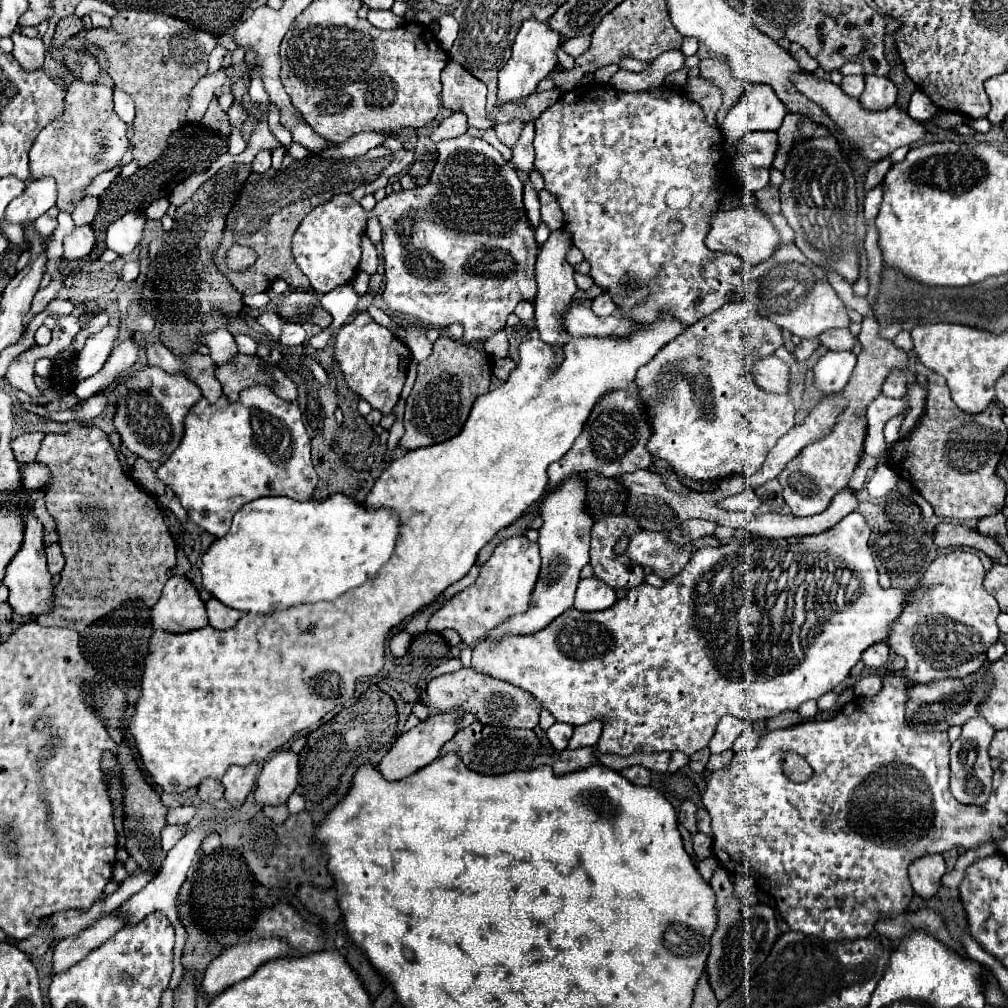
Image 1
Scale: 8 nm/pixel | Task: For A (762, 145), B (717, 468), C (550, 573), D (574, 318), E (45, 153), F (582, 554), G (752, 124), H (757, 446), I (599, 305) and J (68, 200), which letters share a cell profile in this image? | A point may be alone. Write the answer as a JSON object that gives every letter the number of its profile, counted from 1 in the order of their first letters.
{"A":1,"B":2,"C":3,"D":4,"E":5,"F":3,"G":6,"H":2,"I":7,"J":5}

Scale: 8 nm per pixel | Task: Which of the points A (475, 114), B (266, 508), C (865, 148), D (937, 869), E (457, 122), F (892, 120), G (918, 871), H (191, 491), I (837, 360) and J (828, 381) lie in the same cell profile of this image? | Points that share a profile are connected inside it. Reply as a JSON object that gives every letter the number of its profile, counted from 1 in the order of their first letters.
{"A":1,"B":2,"C":3,"D":4,"E":5,"F":3,"G":4,"H":6,"I":7,"J":7}

